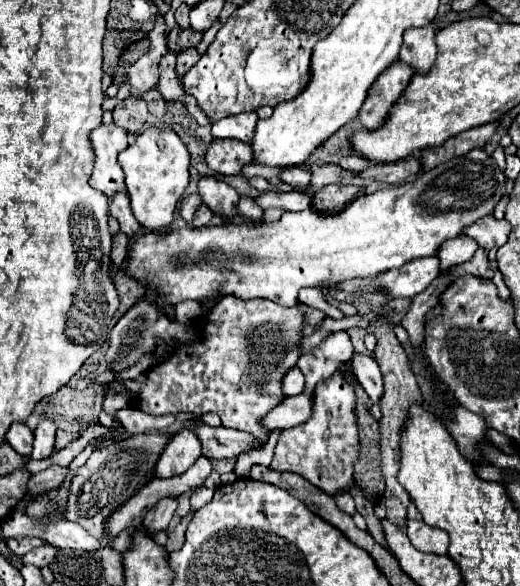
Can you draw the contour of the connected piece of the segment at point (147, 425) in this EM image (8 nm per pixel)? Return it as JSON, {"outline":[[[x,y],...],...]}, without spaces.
{"outline":[[[129,406],[117,412],[119,421],[130,434],[142,434],[150,431],[160,431],[169,428],[177,419],[177,416],[153,416]]]}

